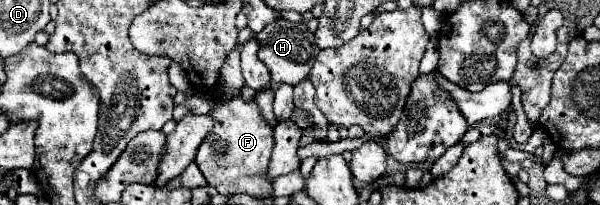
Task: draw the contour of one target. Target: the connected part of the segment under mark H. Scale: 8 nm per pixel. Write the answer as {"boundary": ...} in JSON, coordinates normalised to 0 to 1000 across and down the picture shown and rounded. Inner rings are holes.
{"boundary":[[[478,93],[458,102],[448,132],[442,132],[435,161],[425,171],[435,239],[432,239],[432,288],[445,317],[452,356],[452,415],[462,405],[478,405],[478,415],[498,415],[505,385],[515,385],[515,346],[522,327],[522,298],[532,259],[532,229],[525,210],[522,161],[515,161],[508,112],[485,112]]]}

